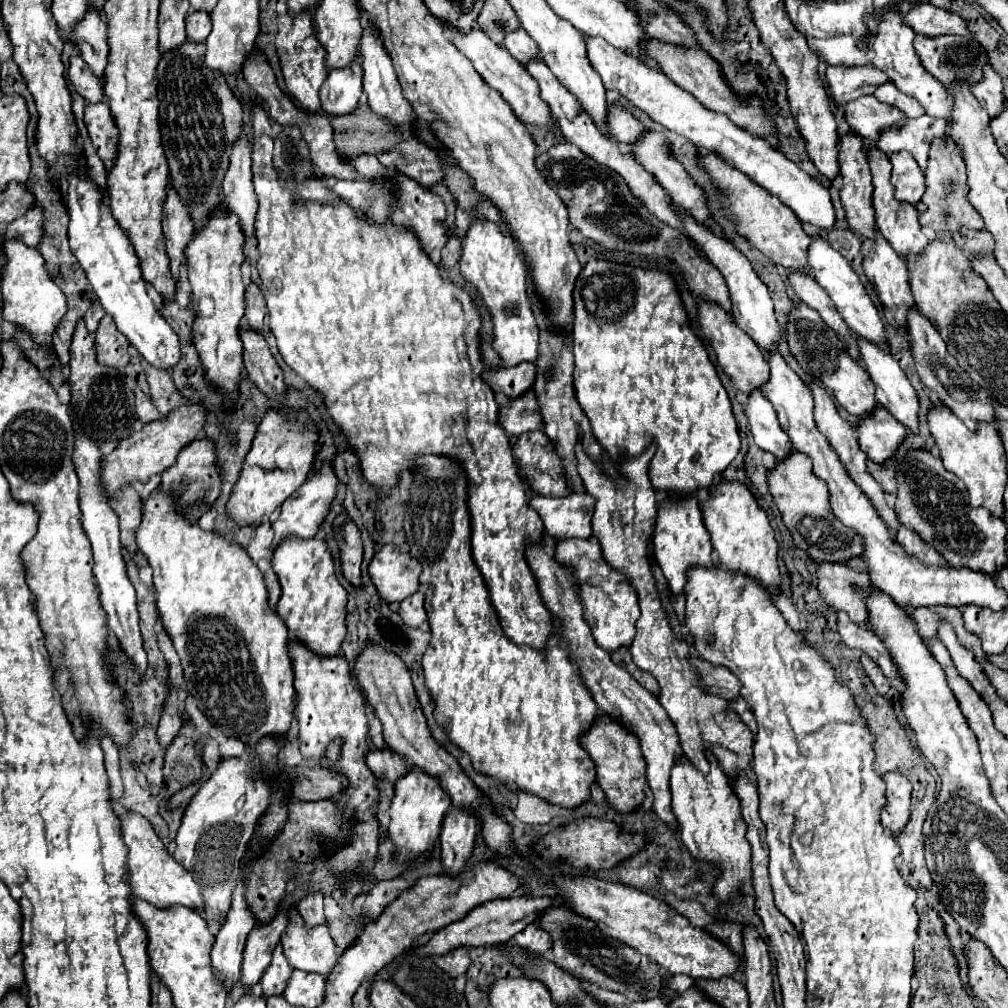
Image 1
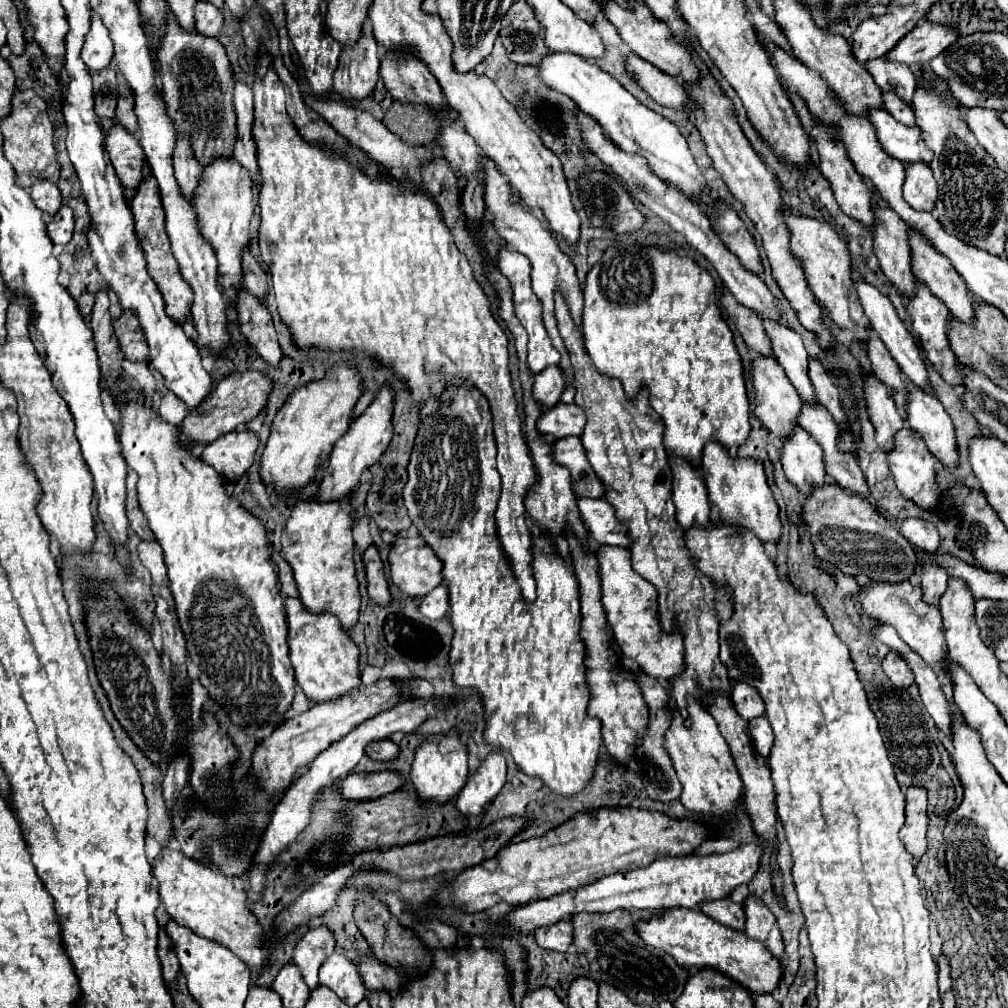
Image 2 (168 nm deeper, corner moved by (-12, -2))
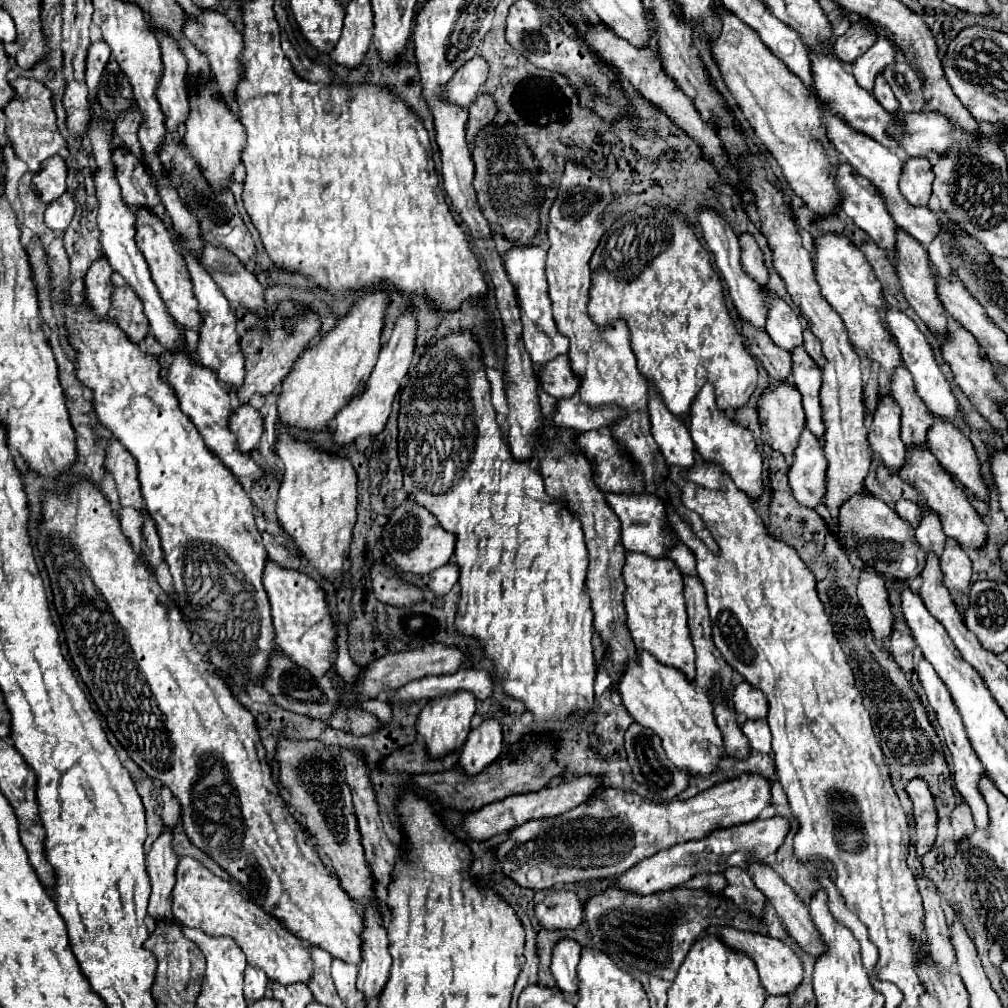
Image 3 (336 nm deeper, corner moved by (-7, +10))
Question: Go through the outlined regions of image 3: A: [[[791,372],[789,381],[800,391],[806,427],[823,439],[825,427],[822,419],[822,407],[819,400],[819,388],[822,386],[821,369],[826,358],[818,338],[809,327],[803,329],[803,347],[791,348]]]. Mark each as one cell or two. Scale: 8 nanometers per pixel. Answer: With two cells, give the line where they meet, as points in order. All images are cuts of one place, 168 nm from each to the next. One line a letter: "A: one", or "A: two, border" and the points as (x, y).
A: two, border (803, 347), (809, 357), (821, 368)

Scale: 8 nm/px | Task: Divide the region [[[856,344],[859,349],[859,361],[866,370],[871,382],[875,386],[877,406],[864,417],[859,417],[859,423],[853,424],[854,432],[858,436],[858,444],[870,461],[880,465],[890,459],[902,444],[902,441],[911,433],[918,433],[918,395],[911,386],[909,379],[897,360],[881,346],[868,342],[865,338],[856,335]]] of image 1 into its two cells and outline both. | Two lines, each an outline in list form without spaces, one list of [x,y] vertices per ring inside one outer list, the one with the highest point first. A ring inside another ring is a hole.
[[[856,335],[856,344],[859,349],[858,360],[867,374],[869,374],[869,377],[871,377],[871,382],[875,386],[877,403],[883,406],[884,409],[887,409],[888,413],[891,413],[892,417],[896,418],[896,421],[905,425],[909,432],[918,433],[918,413],[920,407],[918,395],[914,386],[911,386],[911,383],[909,383],[909,379],[907,379],[897,360],[891,356],[890,352],[883,350],[881,346],[868,342],[859,335]]]
[[[877,404],[859,423],[853,424],[858,444],[870,461],[880,465],[890,459],[910,432],[887,409]]]

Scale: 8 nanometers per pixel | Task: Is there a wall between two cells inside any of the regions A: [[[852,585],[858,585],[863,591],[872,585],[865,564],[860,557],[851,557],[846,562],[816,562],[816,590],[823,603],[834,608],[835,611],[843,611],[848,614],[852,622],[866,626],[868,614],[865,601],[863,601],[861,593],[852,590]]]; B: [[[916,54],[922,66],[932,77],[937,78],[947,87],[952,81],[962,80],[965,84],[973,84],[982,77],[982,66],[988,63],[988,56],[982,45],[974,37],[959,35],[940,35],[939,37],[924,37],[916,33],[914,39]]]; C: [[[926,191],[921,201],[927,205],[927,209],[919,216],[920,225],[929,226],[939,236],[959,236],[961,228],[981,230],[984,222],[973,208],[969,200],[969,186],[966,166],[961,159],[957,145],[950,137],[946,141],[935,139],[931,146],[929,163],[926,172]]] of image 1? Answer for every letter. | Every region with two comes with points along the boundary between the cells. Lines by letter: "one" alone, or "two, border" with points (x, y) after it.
A: one
B: one
C: one

